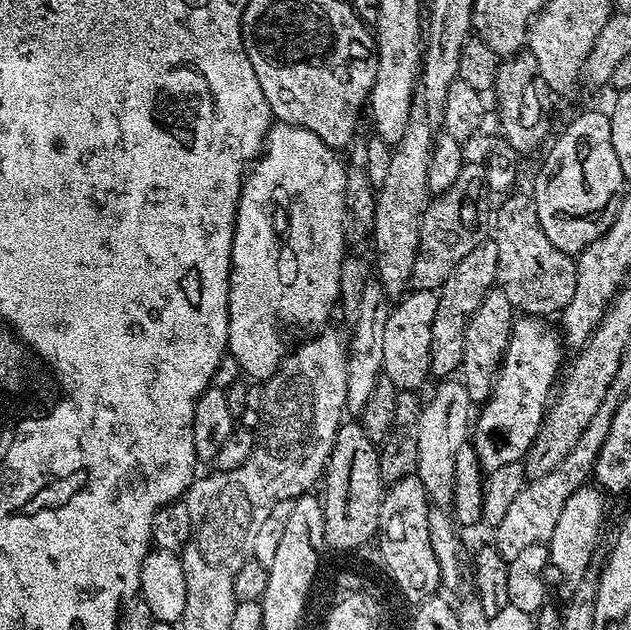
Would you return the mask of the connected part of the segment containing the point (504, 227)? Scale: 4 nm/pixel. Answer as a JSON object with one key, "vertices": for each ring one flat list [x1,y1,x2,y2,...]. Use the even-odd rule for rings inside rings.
{"vertices":[[528,197,504,199,501,211,497,214,497,227,491,234,491,240,495,244,497,253,497,280,496,285,507,296,507,300,513,305,514,311,525,316,549,316,549,313,560,311,569,297,575,292,577,283,577,263,570,255,563,253,543,232,543,228,537,219,537,209,533,207]]}

